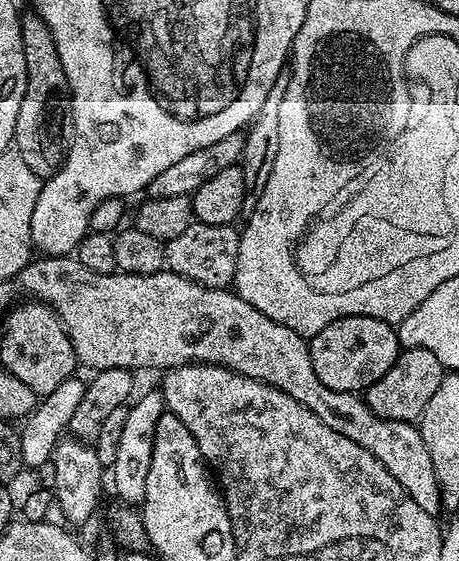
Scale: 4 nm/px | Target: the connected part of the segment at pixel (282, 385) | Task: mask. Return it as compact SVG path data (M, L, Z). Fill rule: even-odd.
M71 254L32 258L20 270L17 277L18 284L20 290L27 295L24 297L30 298L32 301L40 304L50 304L53 311L59 315L63 329L67 331L67 337L71 340L76 361L82 367L84 364L85 367L91 368L90 370L109 370L110 368L126 368L128 370L136 370L135 368L159 368L158 370L166 370L168 368L179 368L183 364L219 364L222 368L232 368L233 371L241 373L242 376L260 380L277 390L281 390L285 394L289 394L289 398L297 398L297 402L301 402L301 406L313 410L313 414L317 414L317 418L321 418L321 422L325 422L325 426L331 427L332 430L337 430L337 434L345 434L345 438L353 438L353 442L357 442L357 446L365 446L365 450L369 450L374 454L381 462L381 466L385 466L385 470L389 470L389 474L393 474L393 478L397 478L397 482L401 482L401 486L409 494L409 498L413 498L413 502L417 502L417 506L421 506L421 510L425 510L425 514L438 517L443 512L441 494L437 486L437 474L433 474L433 462L429 459L429 449L426 448L425 438L421 438L418 427L414 423L393 422L392 420L382 420L381 417L374 416L369 410L366 399L362 395L354 392L329 390L325 386L325 382L321 382L321 378L317 378L317 374L313 370L308 341L304 337L298 336L293 330L289 330L289 326L281 326L281 322L273 322L273 318L265 318L265 314L261 314L261 310L253 310L253 306L249 306L249 302L245 302L245 298L241 298L234 290L228 290L227 288L206 288L197 282L186 280L184 276L178 276L176 272L170 270L160 270L155 273L149 273L148 276L133 276L118 270L111 274L97 274L93 270L89 270L79 259Z

